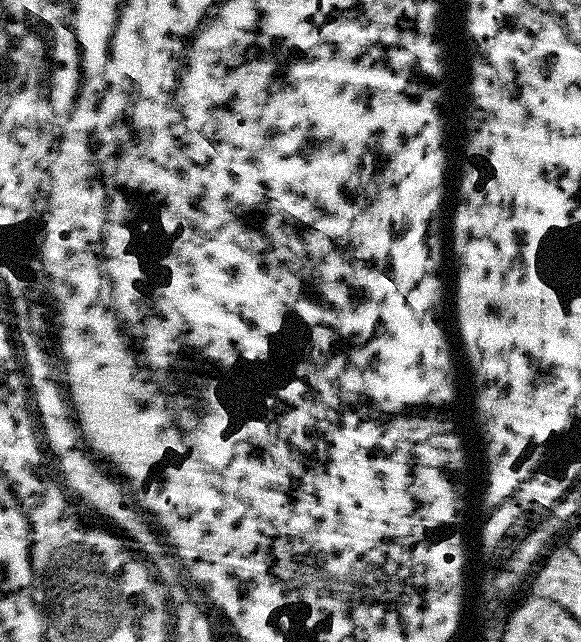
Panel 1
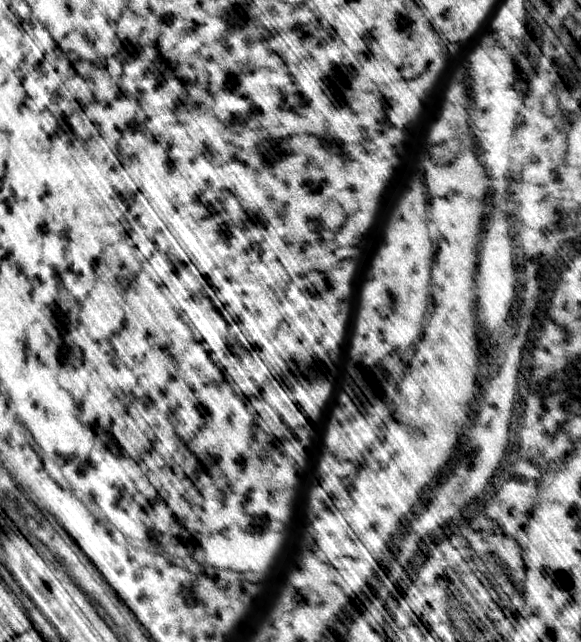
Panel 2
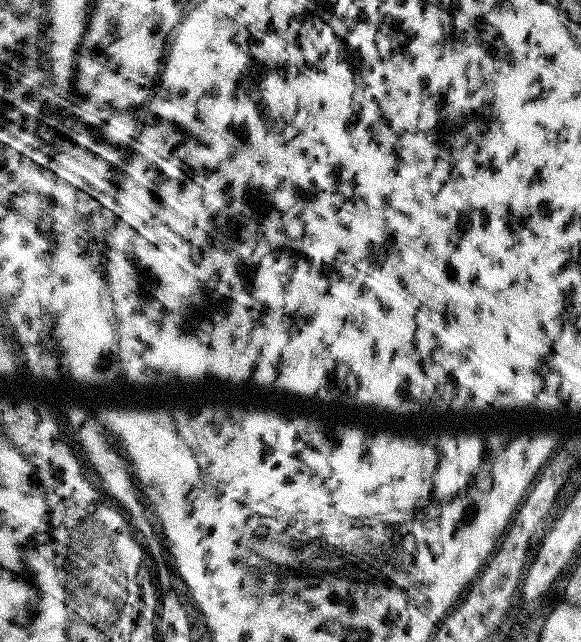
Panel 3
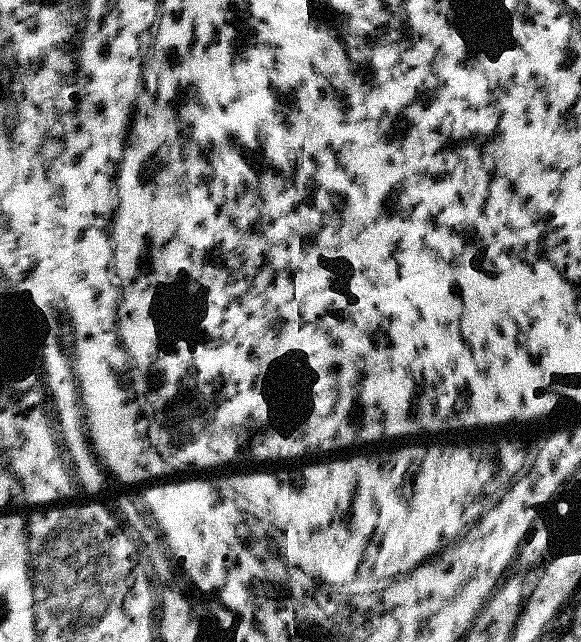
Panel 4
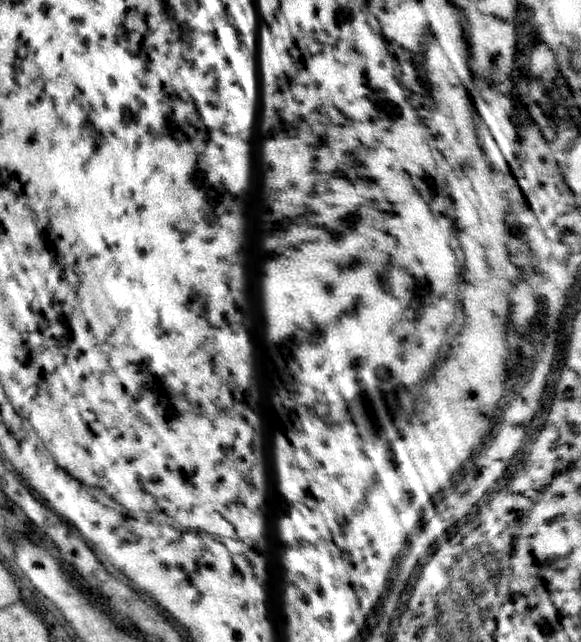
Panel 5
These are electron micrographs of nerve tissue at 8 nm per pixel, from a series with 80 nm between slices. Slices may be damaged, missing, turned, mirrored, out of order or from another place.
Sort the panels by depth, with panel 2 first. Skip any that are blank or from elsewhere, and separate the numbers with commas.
2, 5, 1, 3, 4

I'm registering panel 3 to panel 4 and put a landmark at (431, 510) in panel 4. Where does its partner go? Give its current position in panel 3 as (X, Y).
(436, 458)

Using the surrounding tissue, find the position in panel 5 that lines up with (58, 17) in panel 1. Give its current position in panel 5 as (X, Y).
(532, 35)

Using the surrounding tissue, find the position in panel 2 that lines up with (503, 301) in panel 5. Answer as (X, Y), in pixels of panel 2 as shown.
(478, 278)

